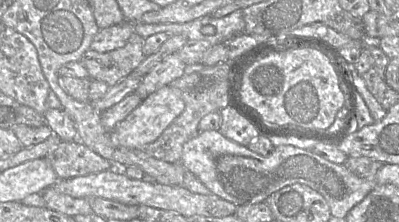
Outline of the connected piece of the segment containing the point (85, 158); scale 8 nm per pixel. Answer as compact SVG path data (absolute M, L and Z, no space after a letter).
M79 140L60 142L45 158L59 180L101 172L112 167L112 162Z

